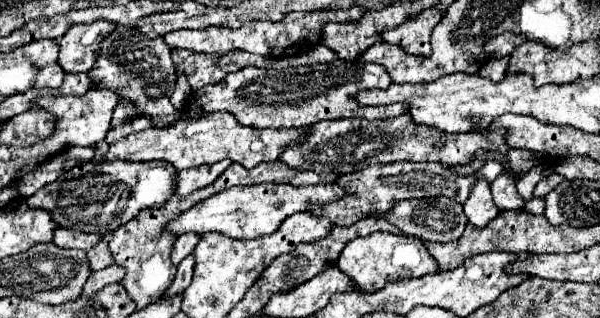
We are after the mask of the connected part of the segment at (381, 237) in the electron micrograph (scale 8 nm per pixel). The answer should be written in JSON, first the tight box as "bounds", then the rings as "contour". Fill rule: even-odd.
{"bounds":[335,231,437,293],"contour":[[[383,231],[349,241],[335,265],[353,281],[353,287],[357,291],[365,293],[377,291],[385,283],[395,281],[399,277],[419,277],[427,273],[437,273],[437,261],[433,261],[433,255],[427,251],[425,243],[409,235],[395,235]]]}

